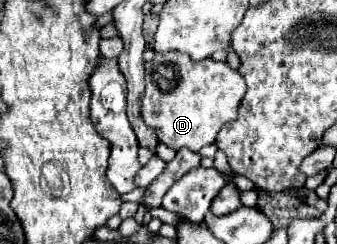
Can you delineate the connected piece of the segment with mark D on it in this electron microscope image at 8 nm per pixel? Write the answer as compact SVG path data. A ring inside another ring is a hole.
M178 51L156 53L154 59L146 63L142 117L148 127L156 129L158 139L174 151L182 147L200 151L204 145L216 141L220 127L236 119L246 89L244 77L226 61L214 61L208 57L196 63Z

